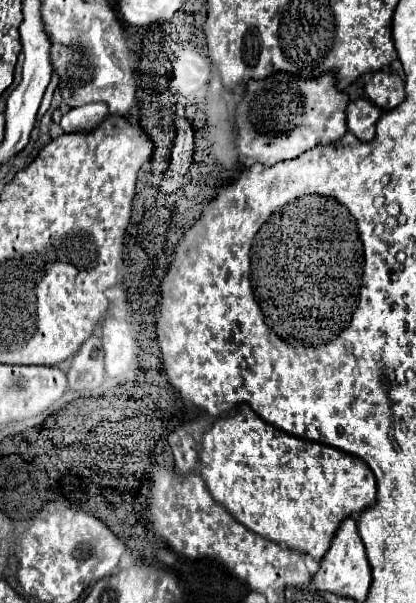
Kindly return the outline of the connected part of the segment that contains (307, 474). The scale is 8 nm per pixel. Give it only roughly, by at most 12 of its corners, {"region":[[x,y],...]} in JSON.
{"region":[[247,403],[199,473],[241,525],[315,561],[375,505],[363,459]]}

